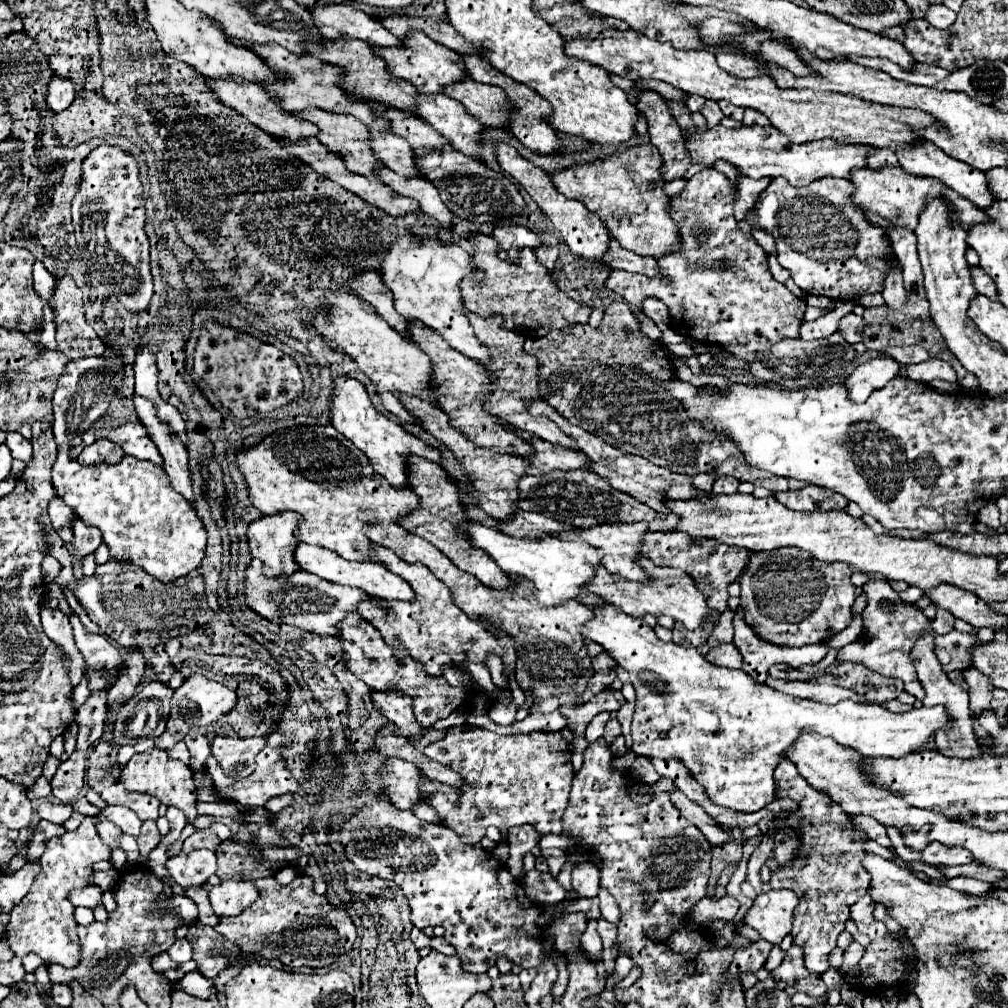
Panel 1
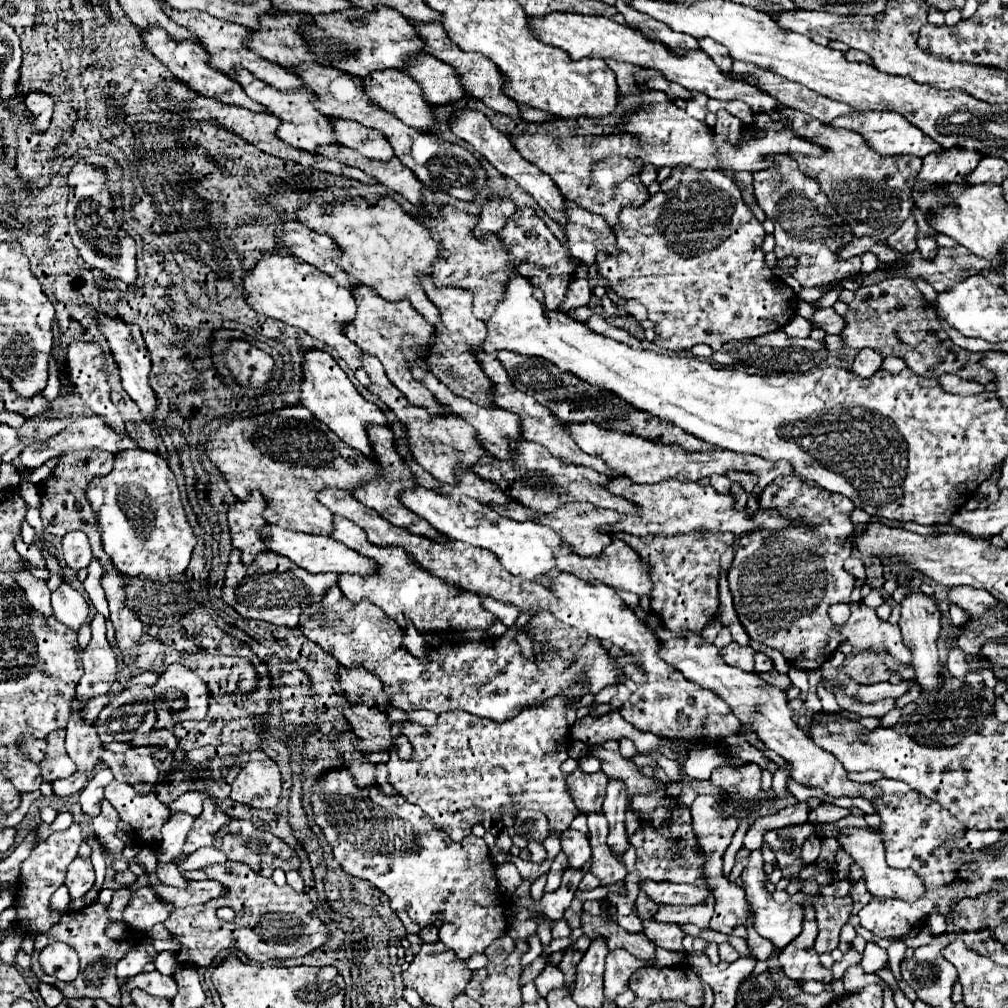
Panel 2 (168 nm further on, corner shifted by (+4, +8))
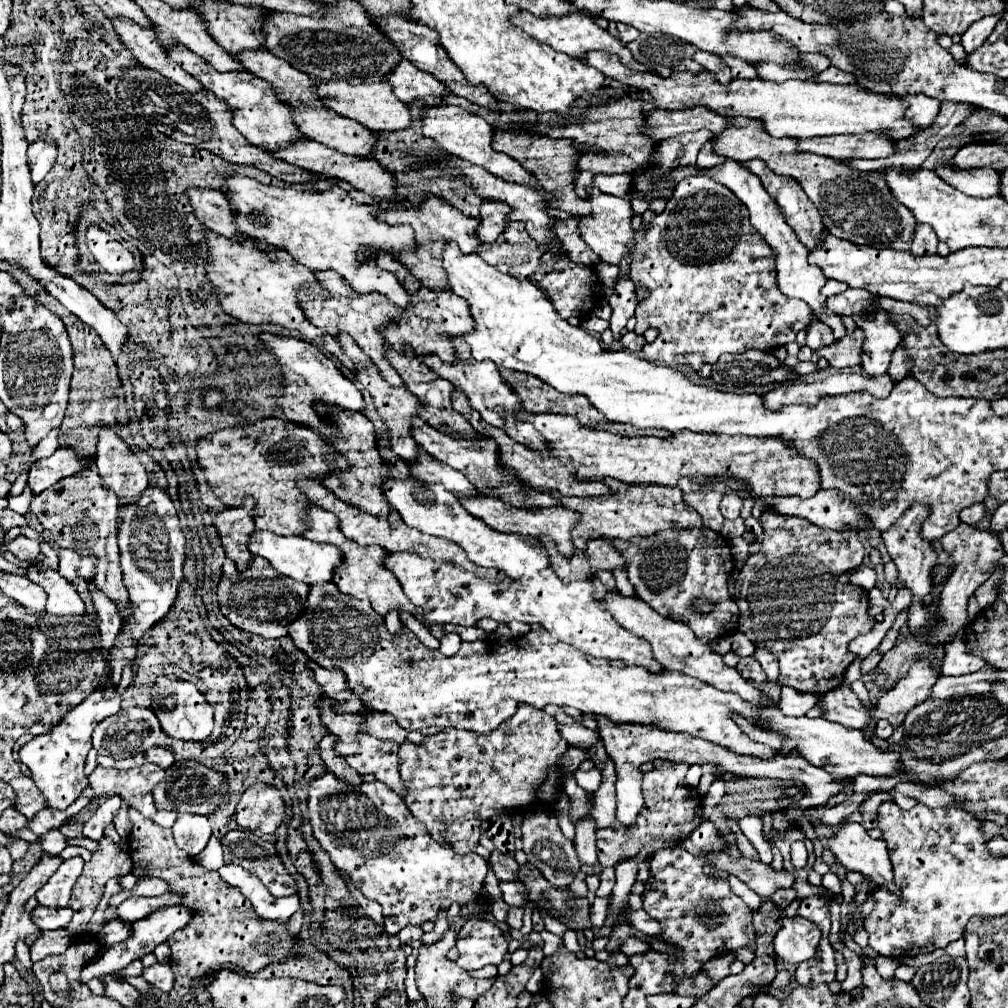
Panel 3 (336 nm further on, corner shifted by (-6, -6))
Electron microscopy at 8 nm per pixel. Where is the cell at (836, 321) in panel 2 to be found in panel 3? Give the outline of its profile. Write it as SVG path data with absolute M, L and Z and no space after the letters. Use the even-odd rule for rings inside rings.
M815 321L809 325L807 329L807 345L817 351L819 347L825 347L825 345L831 345L835 339L833 339L833 331L821 323L821 321Z

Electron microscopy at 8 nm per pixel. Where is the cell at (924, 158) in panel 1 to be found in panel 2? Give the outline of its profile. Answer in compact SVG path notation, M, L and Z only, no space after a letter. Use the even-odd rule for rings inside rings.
M869 111L869 113L853 113L853 115L843 115L837 117L831 127L843 127L843 129L851 129L863 135L863 139L877 149L877 153L885 155L885 157L893 157L893 155L915 155L919 159L923 159L925 155L931 153L941 153L941 145L937 145L937 141L925 137L925 133L921 133L921 129L915 129L915 125L911 125L901 113L893 113L893 111Z

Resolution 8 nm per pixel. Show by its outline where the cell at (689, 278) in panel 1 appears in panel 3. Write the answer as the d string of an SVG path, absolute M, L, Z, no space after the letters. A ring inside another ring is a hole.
M701 175L685 177L675 187L665 211L651 221L649 229L641 227L637 235L631 229L631 203L627 199L601 193L597 187L589 187L587 193L593 209L591 215L579 219L581 237L601 257L601 261L613 265L619 265L621 257L633 249L629 253L631 281L643 283L651 291L651 295L635 309L637 329L659 329L659 337L643 347L645 359L667 367L687 365L693 371L699 371L705 363L715 365L723 353L745 353L749 349L769 351L787 345L811 323L811 307L805 301L791 299L779 291L771 247L749 223L747 207L743 207L743 203L739 203L739 199L735 199L735 195L731 195L731 191L721 183Z

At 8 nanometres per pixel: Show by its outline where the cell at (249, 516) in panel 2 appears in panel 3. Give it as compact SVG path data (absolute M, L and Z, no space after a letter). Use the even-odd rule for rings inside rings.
M245 497L245 505L241 507L229 507L215 515L213 525L217 529L217 537L225 549L225 555L237 565L239 571L245 571L251 561L251 553L247 551L247 539L251 537L251 531L255 531L255 523L251 519L253 515L253 499Z

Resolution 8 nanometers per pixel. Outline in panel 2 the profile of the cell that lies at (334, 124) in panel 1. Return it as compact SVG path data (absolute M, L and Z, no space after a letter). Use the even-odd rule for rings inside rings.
M235 67L237 73L237 83L241 83L241 87L245 89L245 93L253 99L259 101L261 105L265 105L273 115L277 115L281 119L281 127L277 131L277 137L281 137L285 143L305 149L309 153L317 153L317 147L323 143L333 143L335 141L335 129L331 123L331 117L319 113L313 105L313 93L307 89L299 89L299 91L289 91L289 93L279 93L277 89L265 85L263 81L259 81L257 77L253 77L249 71Z

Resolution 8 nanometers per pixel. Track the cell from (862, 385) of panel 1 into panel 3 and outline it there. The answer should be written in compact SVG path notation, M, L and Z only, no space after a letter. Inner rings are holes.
M847 289L841 295L829 297L827 305L831 311L835 311L837 315L847 315L853 317L853 321L857 323L857 327L865 333L865 341L863 341L863 353L861 353L861 367L865 369L867 375L883 375L887 373L887 367L891 363L891 351L899 345L901 341L901 333L895 327L895 323L891 323L889 313L885 309L881 309L879 299L871 293L859 291L859 289Z

